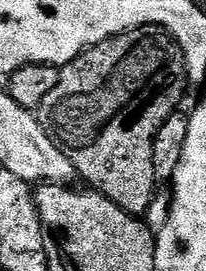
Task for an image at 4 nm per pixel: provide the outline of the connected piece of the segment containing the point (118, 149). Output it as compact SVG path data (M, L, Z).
M132 28L130 32L120 32L118 36L91 46L70 64L60 65L60 70L55 90L51 90L41 103L41 125L48 130L63 154L71 158L77 176L85 179L90 189L102 192L123 211L138 218L144 217L144 212L153 204L153 195L159 189L153 141L173 112L182 107L181 99L185 96L187 69L183 50L164 28Z

